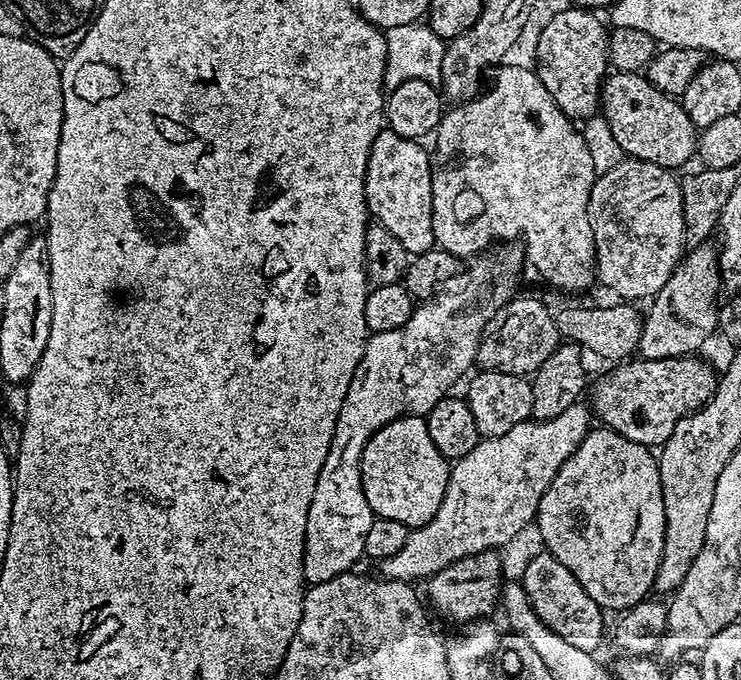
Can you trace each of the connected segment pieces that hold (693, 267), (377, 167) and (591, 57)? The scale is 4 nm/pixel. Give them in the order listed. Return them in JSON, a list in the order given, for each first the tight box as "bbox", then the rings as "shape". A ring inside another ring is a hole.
[{"bbox":[639,243,722,360],"shape":[[[711,243],[689,247],[670,274],[670,282],[658,290],[643,313],[639,355],[646,360],[674,358],[699,353],[700,347],[718,332],[718,301],[722,281],[718,252]]]},{"bbox":[364,130,436,257],"shape":[[[385,130],[374,140],[370,162],[366,166],[364,193],[369,217],[375,223],[386,226],[386,230],[390,230],[390,234],[394,234],[394,238],[406,246],[409,257],[421,256],[432,249],[436,242],[432,225],[432,161],[429,149],[424,149],[424,146],[421,141],[402,138],[402,134]]]},{"bbox":[536,6,609,122],"shape":[[[573,6],[556,12],[544,24],[536,40],[536,77],[550,90],[550,98],[573,122],[595,117],[600,107],[600,90],[609,71],[609,29],[595,11]]]}]

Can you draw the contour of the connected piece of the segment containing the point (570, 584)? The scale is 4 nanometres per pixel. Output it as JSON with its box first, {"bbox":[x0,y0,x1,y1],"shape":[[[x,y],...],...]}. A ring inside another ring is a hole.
{"bbox":[522,550,605,653],"shape":[[[540,550],[525,566],[522,583],[534,614],[538,614],[540,621],[550,626],[558,638],[566,638],[566,642],[570,642],[570,646],[577,650],[599,653],[600,643],[604,640],[605,613],[596,605],[594,598],[582,590],[578,578],[574,578],[574,574],[570,574],[570,570],[558,562],[558,558],[554,558],[547,550]]]}

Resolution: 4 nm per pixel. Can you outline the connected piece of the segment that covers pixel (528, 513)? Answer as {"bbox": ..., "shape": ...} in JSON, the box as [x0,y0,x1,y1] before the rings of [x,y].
{"bbox":[379,402,593,582],"shape":[[[580,402],[572,404],[570,410],[562,410],[562,414],[558,414],[558,418],[553,420],[523,420],[521,424],[514,426],[514,430],[506,430],[506,434],[478,441],[470,454],[451,465],[446,494],[442,498],[442,506],[438,506],[438,514],[434,514],[434,518],[420,528],[409,531],[406,546],[402,546],[402,550],[398,550],[394,558],[379,561],[379,575],[389,580],[424,582],[464,556],[503,549],[520,531],[527,529],[535,521],[542,494],[546,494],[550,482],[554,482],[554,474],[558,474],[566,458],[570,458],[570,454],[578,450],[582,438],[586,438],[593,427],[593,413],[582,405]]]}

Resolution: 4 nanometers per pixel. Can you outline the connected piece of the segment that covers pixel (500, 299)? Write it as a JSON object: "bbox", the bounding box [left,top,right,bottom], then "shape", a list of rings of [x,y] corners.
{"bbox":[304,242,526,585],"shape":[[[516,242],[497,244],[500,245],[493,250],[492,256],[484,256],[469,266],[468,276],[453,276],[435,296],[417,303],[412,309],[410,322],[406,322],[404,328],[369,335],[362,362],[358,362],[356,373],[350,382],[350,390],[346,390],[346,398],[334,426],[334,438],[330,442],[326,462],[322,462],[318,486],[314,486],[314,498],[310,502],[310,514],[306,518],[304,578],[309,585],[330,582],[330,578],[338,578],[344,572],[353,571],[357,567],[356,563],[364,556],[366,533],[370,531],[374,519],[366,502],[360,477],[360,459],[368,439],[378,430],[382,430],[382,426],[394,422],[400,416],[427,417],[428,411],[440,399],[449,395],[460,379],[463,381],[469,375],[468,367],[476,364],[476,351],[484,327],[492,321],[494,314],[498,314],[498,310],[502,310],[502,306],[506,306],[517,295],[520,271],[526,268],[523,247]]]}

